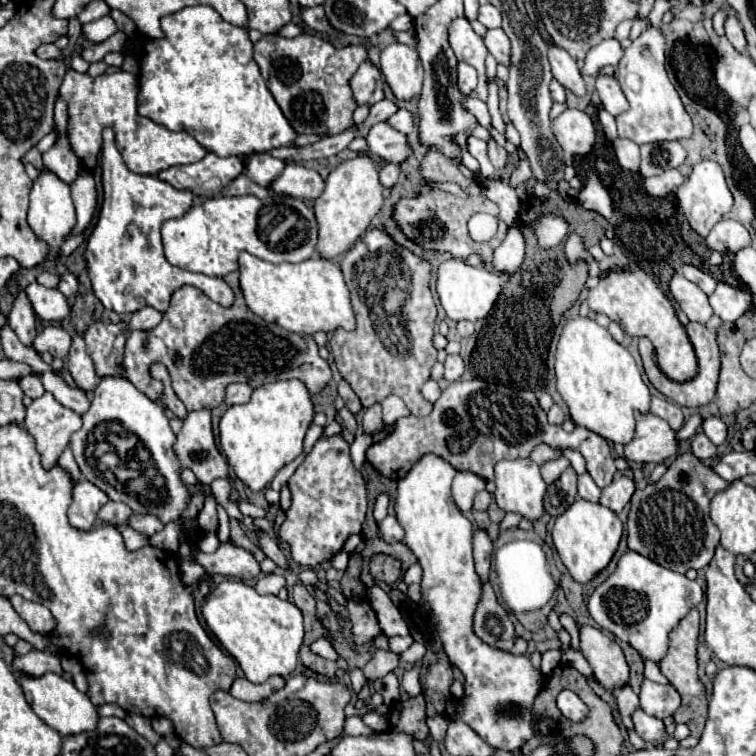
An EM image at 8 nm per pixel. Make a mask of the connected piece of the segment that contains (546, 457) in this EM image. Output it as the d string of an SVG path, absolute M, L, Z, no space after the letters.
M539 445L539 447L535 447L535 451L531 453L531 459L533 459L537 465L543 465L543 463L547 463L547 461L555 461L555 459L559 459L559 457L563 457L563 453L561 453L559 449L551 449L551 447L547 447L547 445Z

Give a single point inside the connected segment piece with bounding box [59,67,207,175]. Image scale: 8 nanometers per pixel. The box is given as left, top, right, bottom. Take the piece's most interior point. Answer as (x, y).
(111, 99)

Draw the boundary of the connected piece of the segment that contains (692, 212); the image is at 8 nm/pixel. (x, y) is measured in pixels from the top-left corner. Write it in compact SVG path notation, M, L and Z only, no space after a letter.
M701 161L693 167L693 173L687 177L687 181L683 183L683 187L677 189L677 199L679 199L679 207L683 209L689 225L693 227L693 231L697 231L701 237L707 237L709 231L713 229L713 225L717 221L723 219L725 213L731 211L733 207L733 195L727 187L723 169L719 163L715 161Z

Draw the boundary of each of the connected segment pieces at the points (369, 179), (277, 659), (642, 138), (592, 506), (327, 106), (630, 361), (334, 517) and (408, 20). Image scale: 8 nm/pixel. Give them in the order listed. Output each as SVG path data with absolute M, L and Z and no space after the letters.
M367 155L349 159L335 167L325 181L325 191L313 201L313 211L319 225L319 257L333 259L337 255L343 255L365 233L371 219L379 213L381 205L383 187L379 183L379 173Z
M223 581L209 593L201 611L207 627L237 659L251 683L263 683L273 675L287 679L295 671L305 637L303 613L295 603L275 595L259 595L253 587L241 581Z
M647 29L625 49L615 75L631 105L627 113L615 117L619 137L627 137L643 145L655 141L679 141L693 135L691 117L665 71L665 39L659 29Z
M577 499L563 515L559 515L553 527L555 549L563 565L567 567L569 575L577 583L589 583L597 573L601 573L611 563L619 547L621 535L623 535L623 523L611 509L583 499Z
M301 33L293 39L265 35L255 43L253 59L259 65L261 75L267 81L267 87L273 93L277 105L299 135L337 135L353 125L351 115L357 105L349 89L349 79L365 61L363 47L347 45L337 49L329 41L311 33Z
M575 317L569 319L559 345L557 345L557 355L555 355L555 375L557 375L557 391L563 397L563 401L569 407L569 415L575 421L575 425L585 427L603 439L611 443L621 443L627 445L635 437L635 415L637 413L649 413L649 387L643 383L643 377L637 369L635 359L629 355L629 351L619 345L605 327L599 327L593 319L583 319Z
M341 437L319 439L305 461L287 481L293 503L279 529L279 537L289 543L291 555L305 567L317 567L341 551L351 533L361 533L367 513L365 479L353 469L349 443Z
M405 14L404 16L394 20L390 28L395 31L409 31L414 28L413 18L409 14Z

